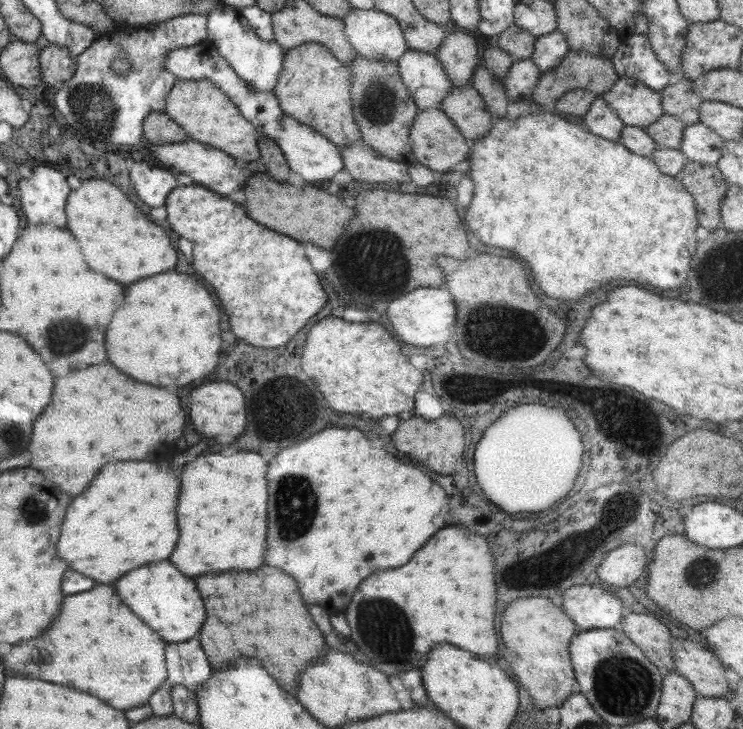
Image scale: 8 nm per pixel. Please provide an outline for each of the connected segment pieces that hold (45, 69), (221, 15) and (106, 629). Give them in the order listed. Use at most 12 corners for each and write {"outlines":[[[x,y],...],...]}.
{"outlines":[[[48,43],[39,50],[46,86],[64,83],[75,72],[67,49]],[[236,8],[207,13],[206,38],[239,79],[272,91],[284,49]],[[113,586],[63,598],[1,658],[111,708],[166,679],[159,634]]]}

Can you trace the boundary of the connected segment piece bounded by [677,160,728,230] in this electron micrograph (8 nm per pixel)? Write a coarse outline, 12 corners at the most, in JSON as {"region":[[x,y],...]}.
{"region":[[690,160],[677,179],[697,224],[711,230],[727,182],[715,165]]}

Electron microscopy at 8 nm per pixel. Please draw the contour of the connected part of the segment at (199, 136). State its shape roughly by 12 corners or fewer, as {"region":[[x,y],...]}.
{"region":[[177,79],[162,111],[189,139],[259,161],[261,134],[210,81]]}

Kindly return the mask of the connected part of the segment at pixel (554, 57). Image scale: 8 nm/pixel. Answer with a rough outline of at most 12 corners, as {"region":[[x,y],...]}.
{"region":[[557,30],[536,37],[531,62],[543,73],[557,66],[568,44]]}

